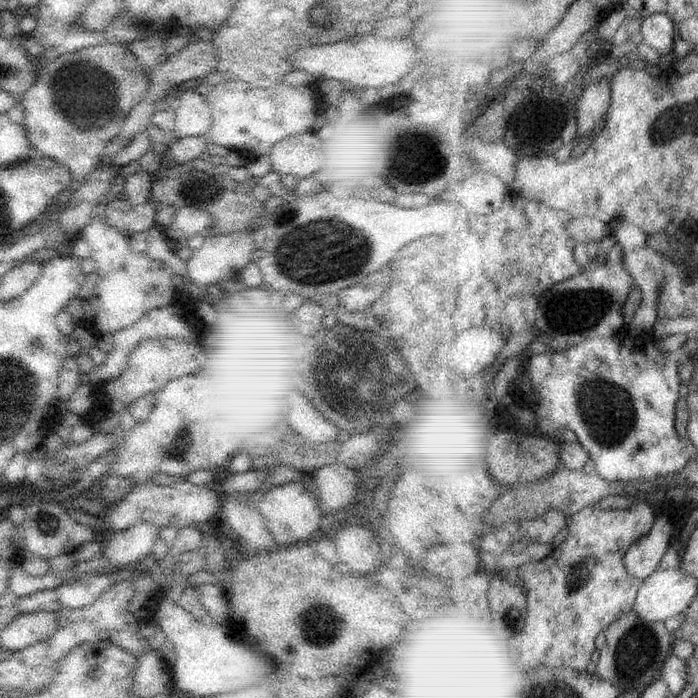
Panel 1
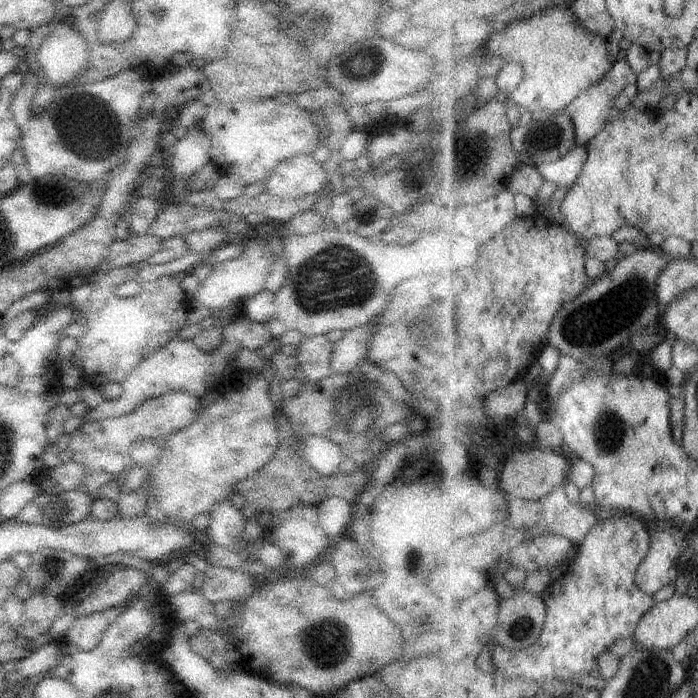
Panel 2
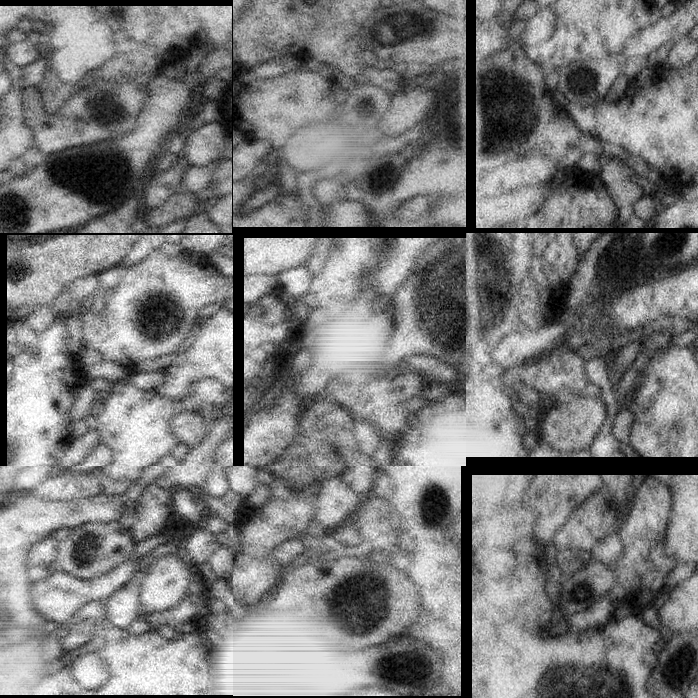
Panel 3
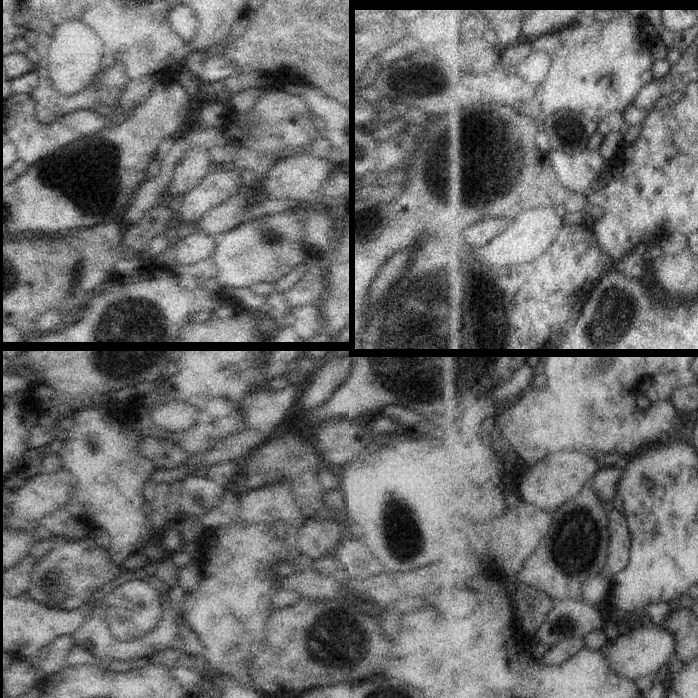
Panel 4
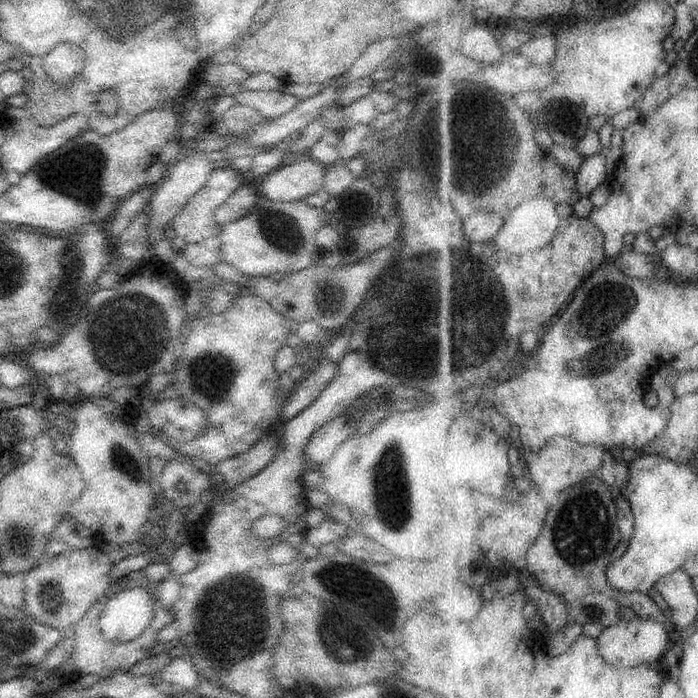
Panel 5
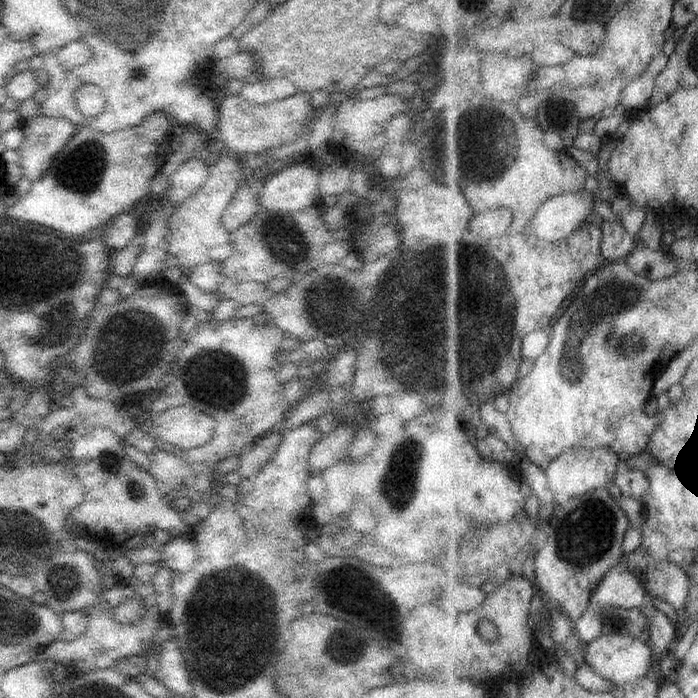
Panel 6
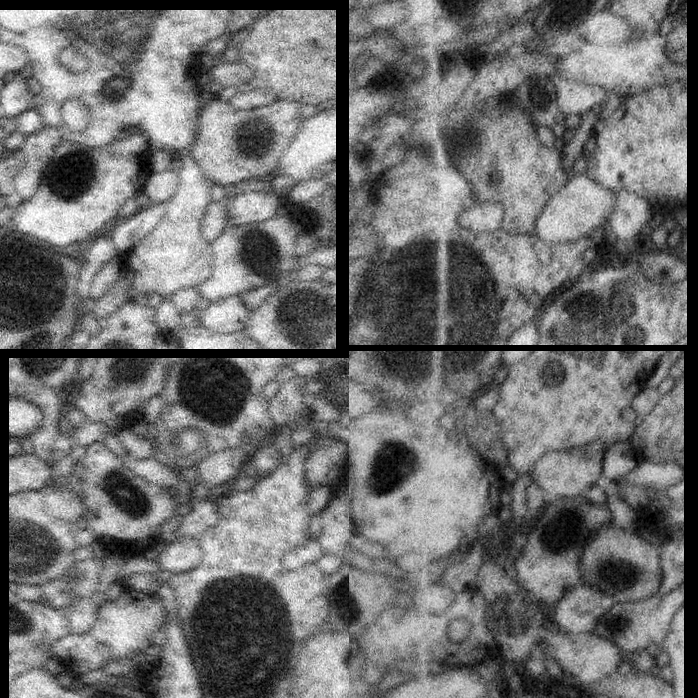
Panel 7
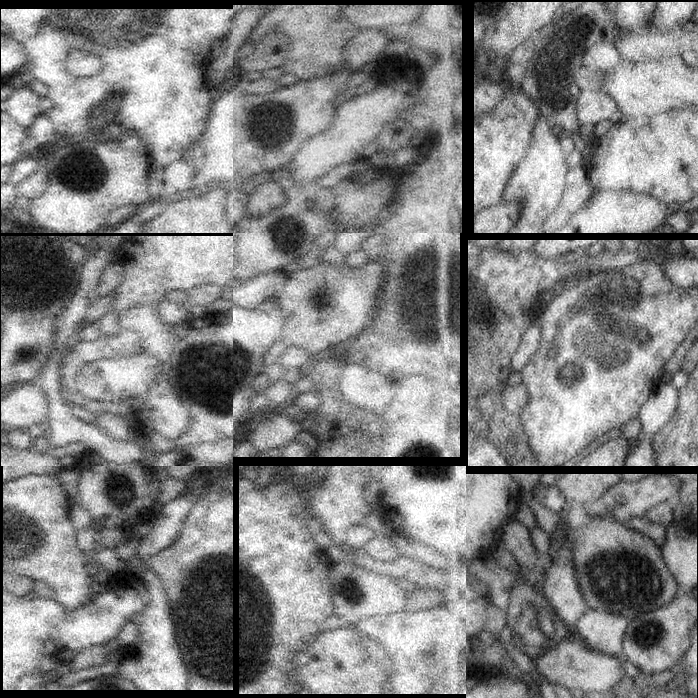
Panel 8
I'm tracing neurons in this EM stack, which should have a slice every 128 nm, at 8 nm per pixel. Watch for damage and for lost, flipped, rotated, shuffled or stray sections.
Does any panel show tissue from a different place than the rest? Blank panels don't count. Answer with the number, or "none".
none

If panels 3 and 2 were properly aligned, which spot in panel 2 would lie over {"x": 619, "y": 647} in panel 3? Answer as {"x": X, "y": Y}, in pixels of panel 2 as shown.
{"x": 578, "y": 678}

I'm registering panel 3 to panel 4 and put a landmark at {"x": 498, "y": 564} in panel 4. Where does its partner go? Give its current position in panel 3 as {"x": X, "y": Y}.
{"x": 535, "y": 528}

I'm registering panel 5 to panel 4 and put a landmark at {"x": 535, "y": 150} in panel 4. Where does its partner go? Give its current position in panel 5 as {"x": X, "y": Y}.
{"x": 528, "y": 140}

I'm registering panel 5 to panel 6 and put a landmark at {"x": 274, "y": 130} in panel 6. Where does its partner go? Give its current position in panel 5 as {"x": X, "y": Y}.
{"x": 276, "y": 128}

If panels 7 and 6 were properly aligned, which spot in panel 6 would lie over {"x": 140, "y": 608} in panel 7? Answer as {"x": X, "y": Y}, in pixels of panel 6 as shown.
{"x": 129, "y": 603}

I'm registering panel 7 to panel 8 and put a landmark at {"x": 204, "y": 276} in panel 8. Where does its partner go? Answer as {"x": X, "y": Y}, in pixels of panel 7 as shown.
{"x": 182, "y": 288}

